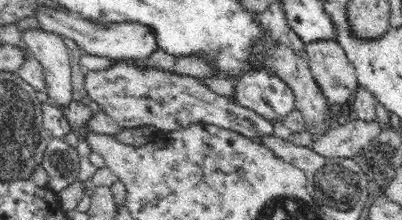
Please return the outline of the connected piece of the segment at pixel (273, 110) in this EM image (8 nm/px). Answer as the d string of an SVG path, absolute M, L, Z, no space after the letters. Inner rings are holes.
M269 71L244 73L236 79L230 100L272 123L282 123L284 117L296 108L294 92L281 77Z

